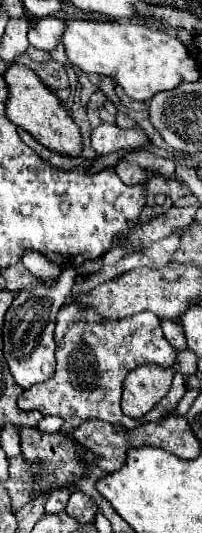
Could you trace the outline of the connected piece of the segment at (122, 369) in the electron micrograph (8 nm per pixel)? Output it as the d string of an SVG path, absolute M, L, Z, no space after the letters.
M64 305L56 319L56 373L44 383L32 385L26 389L20 399L18 407L22 409L36 409L42 415L58 415L64 419L62 433L72 433L78 425L82 425L86 419L102 419L114 425L122 425L126 429L132 429L136 425L144 425L150 421L158 421L164 413L172 411L182 395L186 393L184 387L184 375L174 373L172 387L168 395L152 407L144 417L132 419L122 413L120 397L122 397L122 383L130 371L144 363L158 363L162 367L174 367L178 349L174 349L162 329L160 319L150 313L138 313L120 321L110 321L96 317L96 313L82 309L78 305Z

